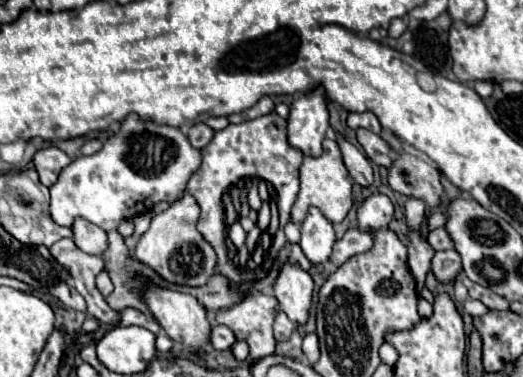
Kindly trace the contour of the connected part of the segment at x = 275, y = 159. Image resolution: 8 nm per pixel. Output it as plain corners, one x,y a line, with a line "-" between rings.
275,112
267,116
259,116
253,120
245,120
241,124
229,124
225,130
219,130
213,140
201,148
201,166
191,176
187,184
187,192
197,200
201,208
201,216
197,222
197,230
211,242
215,254
217,254
217,272
223,274
231,286
241,284
239,270
229,262
227,258
227,244
225,244
225,222
221,216
221,196
229,190
231,184
243,180
243,178
259,178
263,182
269,182
277,192
277,206
279,206
279,230
273,236
273,244
269,250
271,260
275,260
281,252
281,248
287,244
287,238
283,234
285,224
289,222
291,206
299,192
299,166
303,162
303,154
295,150
287,142
287,122
277,116

